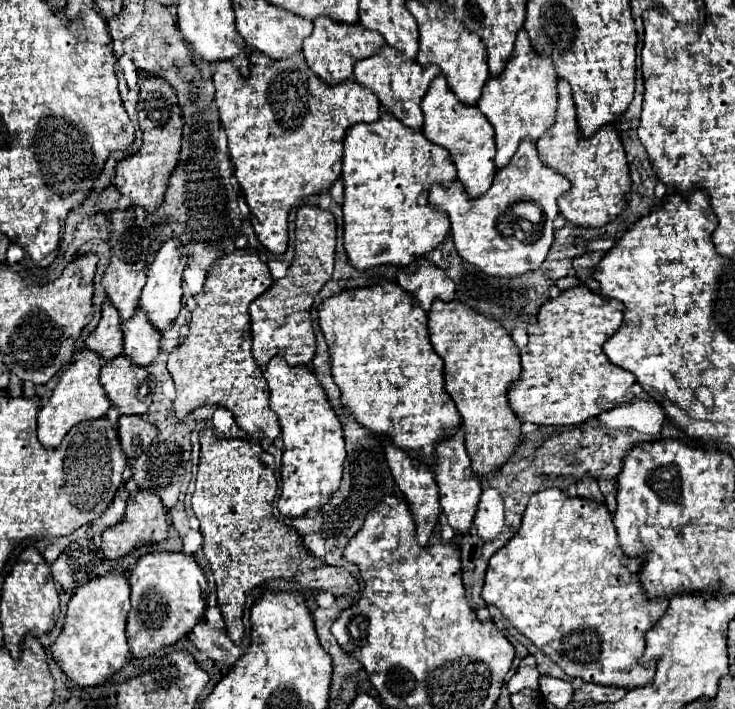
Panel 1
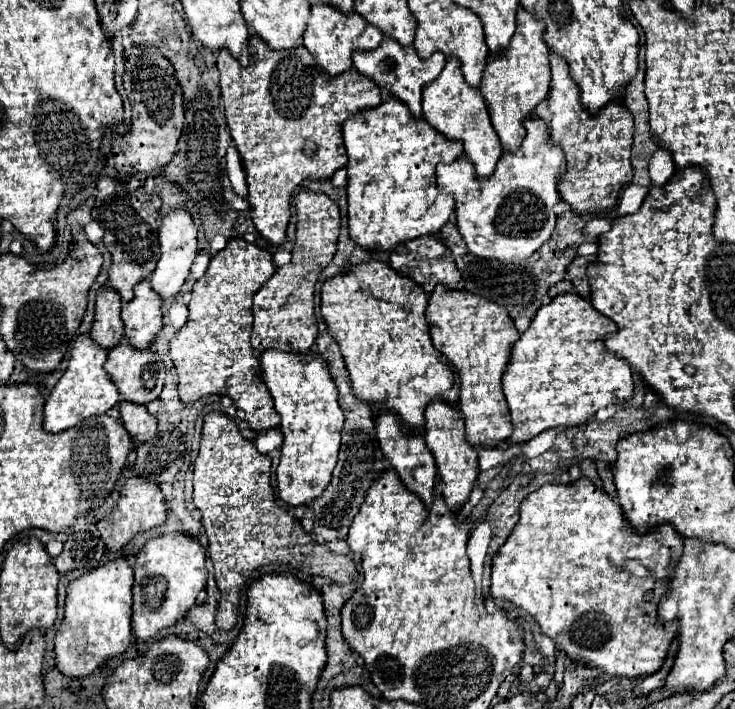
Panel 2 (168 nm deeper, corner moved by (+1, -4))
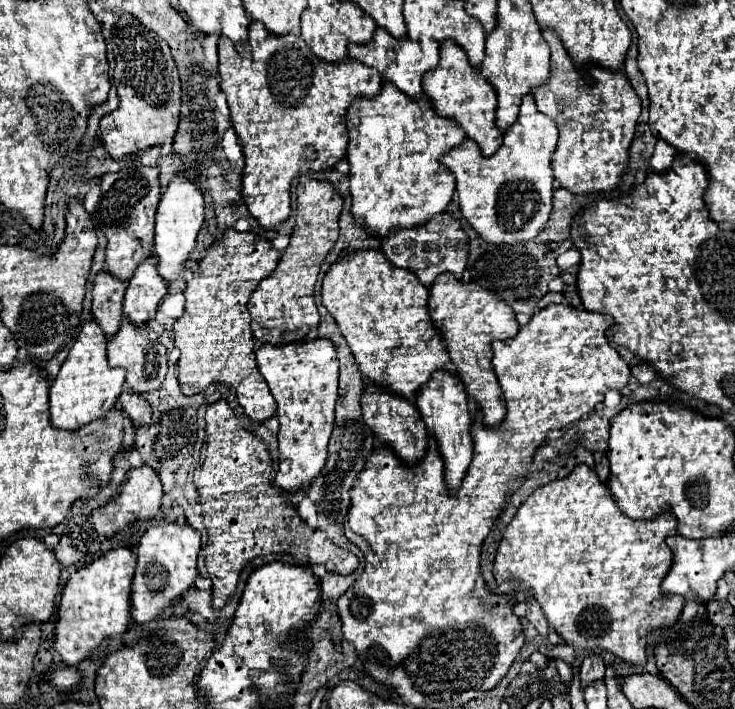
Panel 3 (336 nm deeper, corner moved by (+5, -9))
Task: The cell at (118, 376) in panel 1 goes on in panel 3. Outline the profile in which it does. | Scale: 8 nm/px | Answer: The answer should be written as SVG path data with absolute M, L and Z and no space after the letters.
M123 321L119 333L115 337L111 337L107 343L109 365L125 369L125 373L127 373L125 383L137 395L145 395L149 391L159 389L159 385L163 383L165 373L167 373L167 355L165 353L167 353L165 345L159 343L157 333L147 323L145 325L133 325L129 321Z

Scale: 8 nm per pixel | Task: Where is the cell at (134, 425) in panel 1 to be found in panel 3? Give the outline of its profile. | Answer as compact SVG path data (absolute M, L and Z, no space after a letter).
M123 391L119 395L119 405L129 415L129 419L135 425L135 429L149 427L149 423L151 423L151 407L143 397L139 397L133 391Z

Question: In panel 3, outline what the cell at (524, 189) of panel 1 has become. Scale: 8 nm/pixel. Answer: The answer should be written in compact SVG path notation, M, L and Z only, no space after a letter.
M525 97L521 103L521 111L517 121L507 129L503 135L503 147L491 157L481 157L481 151L475 141L465 139L455 151L441 157L441 165L455 177L457 181L457 203L459 211L467 219L467 223L483 237L483 241L491 245L515 245L527 243L539 235L539 229L547 225L551 213L551 199L553 199L553 169L551 157L557 145L557 127L555 123L537 111L533 97Z

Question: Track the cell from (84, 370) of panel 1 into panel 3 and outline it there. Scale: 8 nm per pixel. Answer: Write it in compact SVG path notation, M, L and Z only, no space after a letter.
M87 319L49 391L49 413L53 427L75 431L99 417L105 417L105 413L115 407L115 401L123 391L125 371L107 365L105 347L107 339L99 325L93 319Z

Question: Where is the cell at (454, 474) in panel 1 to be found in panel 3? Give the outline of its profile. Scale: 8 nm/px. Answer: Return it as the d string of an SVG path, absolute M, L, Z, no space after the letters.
M435 371L431 381L419 389L415 397L415 405L421 413L421 419L427 427L429 437L437 443L439 455L445 463L445 483L449 493L457 493L461 487L461 481L469 469L471 457L473 457L473 439L471 439L471 413L467 405L467 393L463 389L463 383L447 373L447 371Z

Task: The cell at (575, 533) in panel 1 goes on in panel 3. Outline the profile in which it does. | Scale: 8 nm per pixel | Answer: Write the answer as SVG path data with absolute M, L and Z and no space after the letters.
M579 463L569 477L539 487L519 507L501 539L493 563L495 581L497 585L515 581L529 587L545 619L567 645L575 649L599 647L631 667L645 667L647 637L661 627L671 627L683 609L683 597L667 597L661 593L661 581L671 567L671 551L665 543L669 535L677 535L677 519L671 513L649 521L625 517L599 477L587 465Z

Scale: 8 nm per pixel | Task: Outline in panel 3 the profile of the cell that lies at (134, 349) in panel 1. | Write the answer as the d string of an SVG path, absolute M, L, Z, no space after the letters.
M151 257L137 267L135 275L129 281L123 299L123 315L135 325L151 321L165 293L167 293L167 283L157 273L155 257Z

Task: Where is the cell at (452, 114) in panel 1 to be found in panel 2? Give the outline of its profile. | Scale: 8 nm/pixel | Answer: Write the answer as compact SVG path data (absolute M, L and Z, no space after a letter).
M449 56L443 72L423 88L423 116L441 134L463 142L465 154L475 164L479 178L489 178L493 174L495 164L503 154L503 148L501 148L499 136L491 124L489 110L487 110L487 104L481 96L479 88L473 88L465 82L465 78L459 70L459 60L455 56Z

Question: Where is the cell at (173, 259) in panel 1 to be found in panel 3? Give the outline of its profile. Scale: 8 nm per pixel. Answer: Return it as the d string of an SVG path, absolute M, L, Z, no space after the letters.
M183 175L173 177L165 193L161 195L157 207L157 223L155 223L155 255L159 259L157 271L167 283L183 273L187 255L195 249L195 237L203 227L203 211L205 209L203 209L201 189L193 185L189 179L185 179Z

